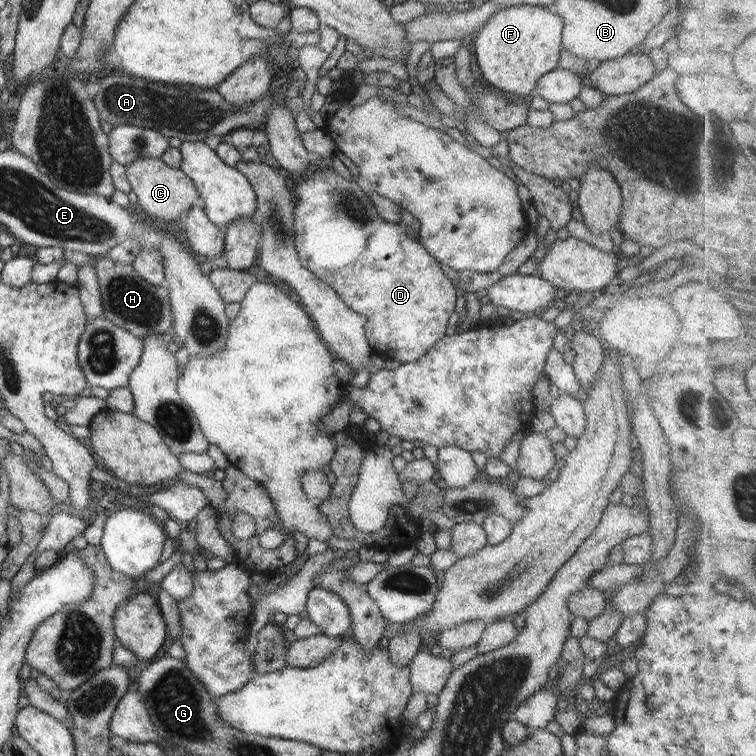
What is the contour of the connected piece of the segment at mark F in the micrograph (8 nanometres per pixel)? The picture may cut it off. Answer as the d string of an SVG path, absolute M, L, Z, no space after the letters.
M511 6L495 12L475 35L475 60L485 82L500 91L511 93L511 97L525 100L533 95L535 84L541 75L553 70L558 63L563 24L552 9L541 6Z

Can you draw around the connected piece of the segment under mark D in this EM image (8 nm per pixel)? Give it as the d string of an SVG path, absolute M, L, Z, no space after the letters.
M321 167L315 170L311 176L303 175L299 182L294 184L293 197L295 197L295 208L293 208L294 217L294 231L293 245L295 245L295 253L299 263L303 268L313 273L319 280L328 284L338 295L339 298L347 305L347 308L353 310L353 312L360 314L364 317L365 328L364 335L371 348L371 351L375 355L379 355L384 361L396 361L400 364L406 362L413 362L417 358L421 358L427 350L431 348L439 340L445 336L445 326L447 326L447 320L449 316L453 314L453 308L457 294L460 291L457 289L454 281L449 280L441 269L436 258L433 258L419 240L415 240L407 236L403 226L399 223L389 223L380 220L375 210L375 206L371 204L368 194L363 192L361 188L353 180L347 180L339 176L333 169Z

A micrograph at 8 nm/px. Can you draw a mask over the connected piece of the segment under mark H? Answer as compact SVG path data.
M105 254L94 258L91 264L97 277L103 318L125 329L138 339L143 339L145 334L162 334L169 326L172 326L170 300L165 285L145 282L133 270L132 264L117 264Z

